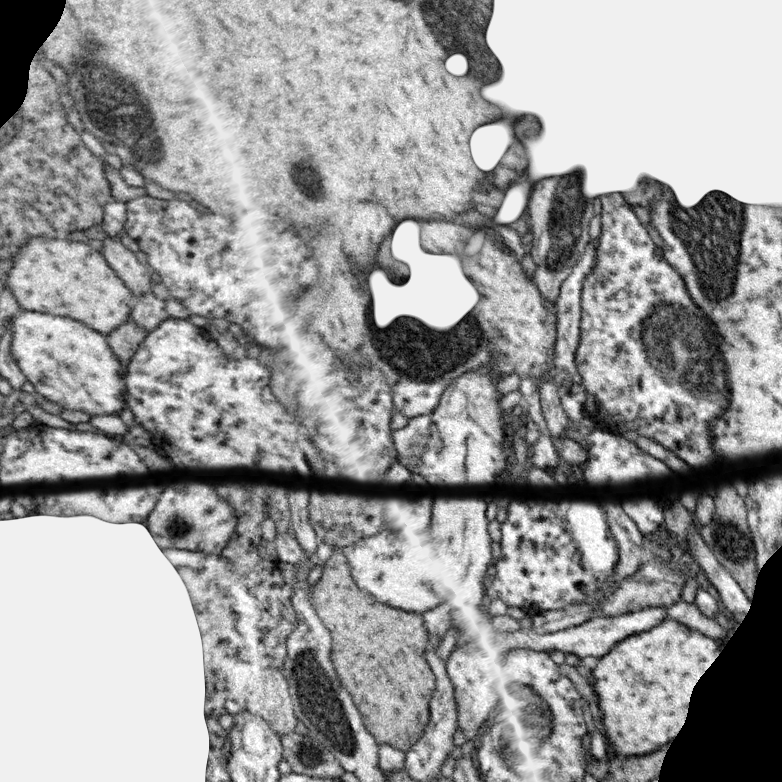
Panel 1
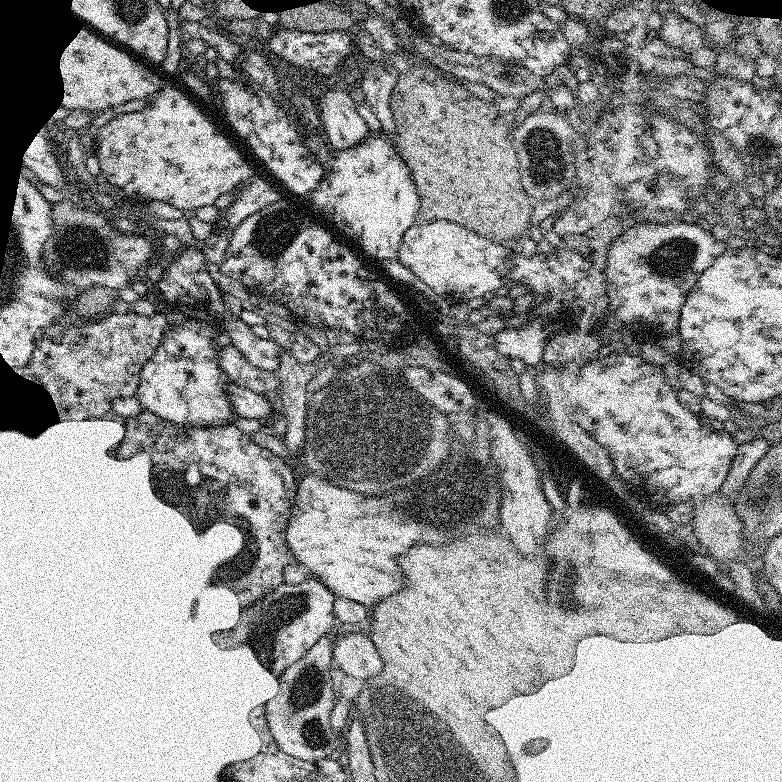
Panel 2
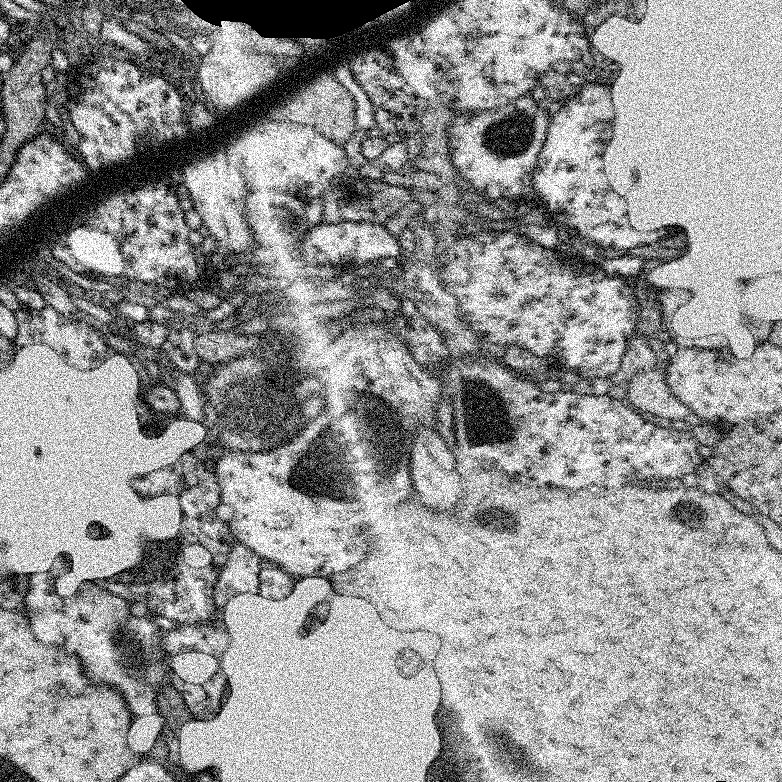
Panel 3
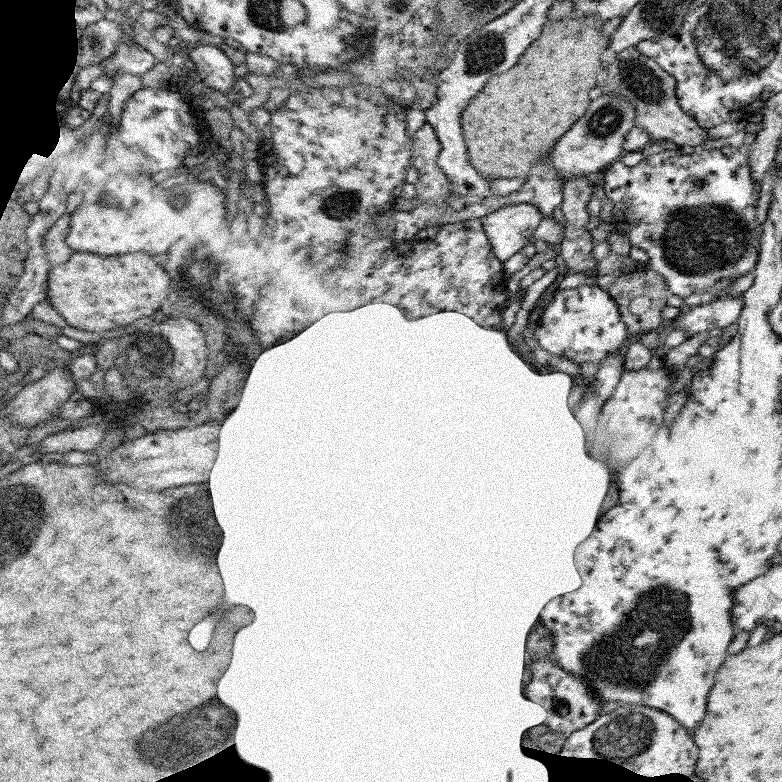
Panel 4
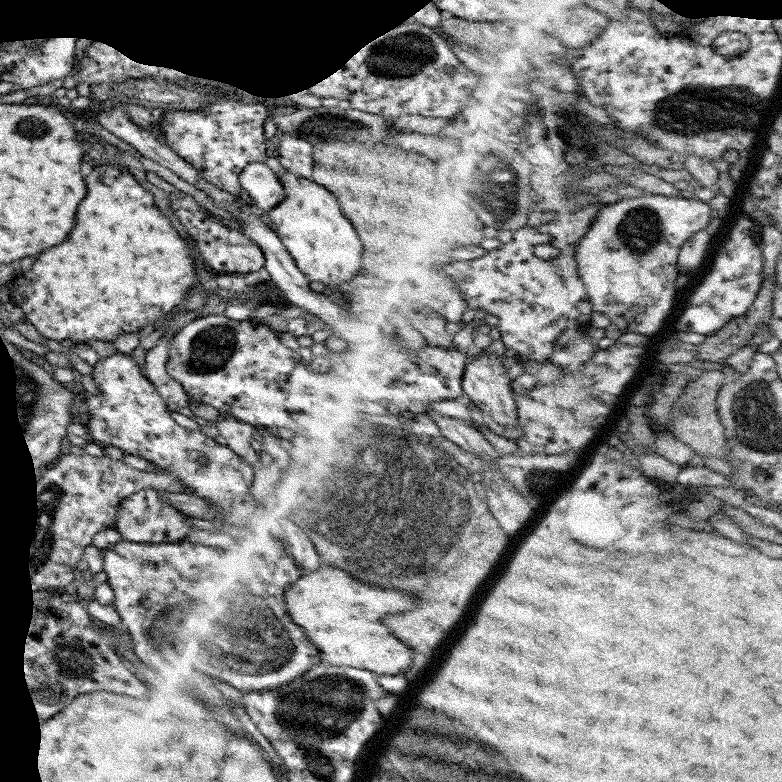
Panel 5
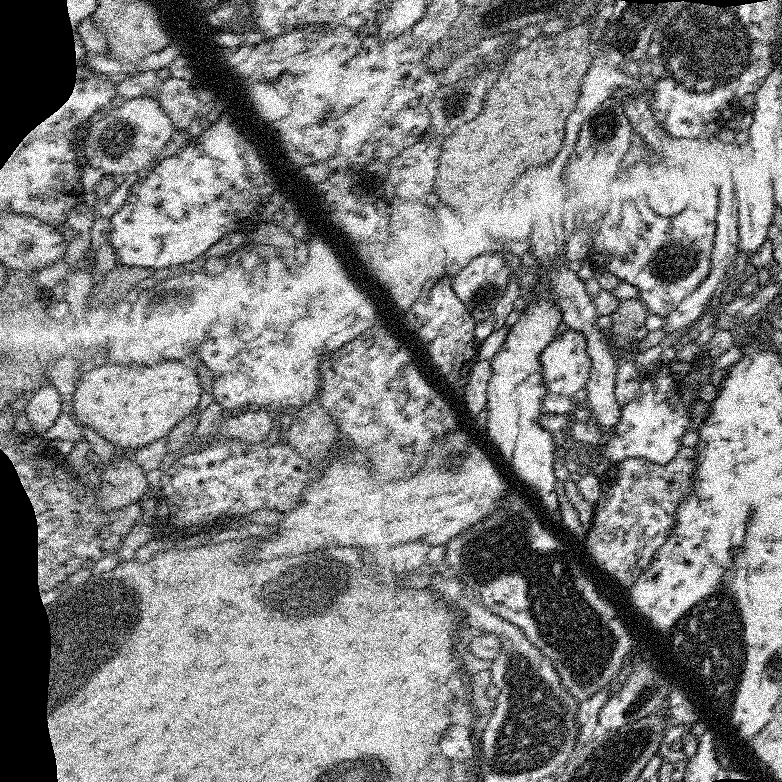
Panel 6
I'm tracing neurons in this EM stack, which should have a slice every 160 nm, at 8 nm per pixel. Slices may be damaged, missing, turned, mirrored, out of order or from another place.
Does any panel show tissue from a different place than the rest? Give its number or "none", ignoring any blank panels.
none

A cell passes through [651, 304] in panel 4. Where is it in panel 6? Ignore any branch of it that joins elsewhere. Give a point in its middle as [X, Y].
[629, 315]

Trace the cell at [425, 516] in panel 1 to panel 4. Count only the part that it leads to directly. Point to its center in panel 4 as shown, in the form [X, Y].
[510, 230]

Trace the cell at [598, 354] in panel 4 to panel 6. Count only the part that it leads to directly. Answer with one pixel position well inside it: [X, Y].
[564, 363]

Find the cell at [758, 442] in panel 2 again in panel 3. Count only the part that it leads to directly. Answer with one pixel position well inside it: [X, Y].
[640, 357]

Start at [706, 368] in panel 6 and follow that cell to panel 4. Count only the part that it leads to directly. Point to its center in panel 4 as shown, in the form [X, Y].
[639, 405]

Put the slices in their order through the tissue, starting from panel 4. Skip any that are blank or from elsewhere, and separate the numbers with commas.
4, 6, 1, 3, 2, 5

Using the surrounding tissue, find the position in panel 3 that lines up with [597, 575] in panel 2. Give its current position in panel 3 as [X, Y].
[503, 490]

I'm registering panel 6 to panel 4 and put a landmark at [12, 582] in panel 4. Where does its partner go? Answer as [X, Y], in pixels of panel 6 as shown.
[99, 699]

